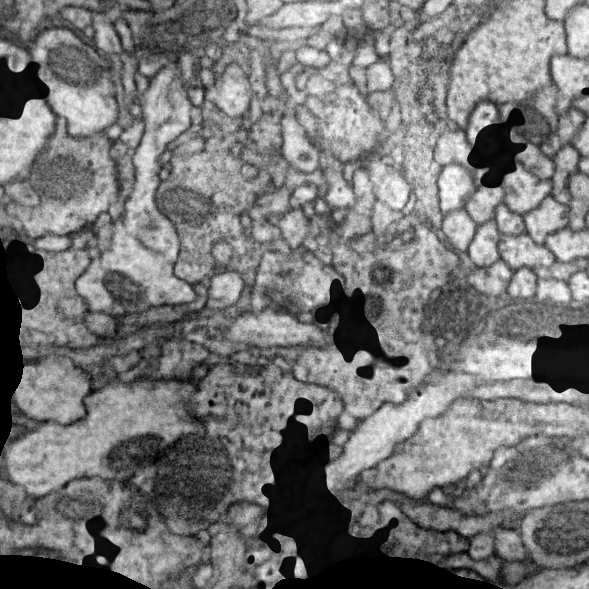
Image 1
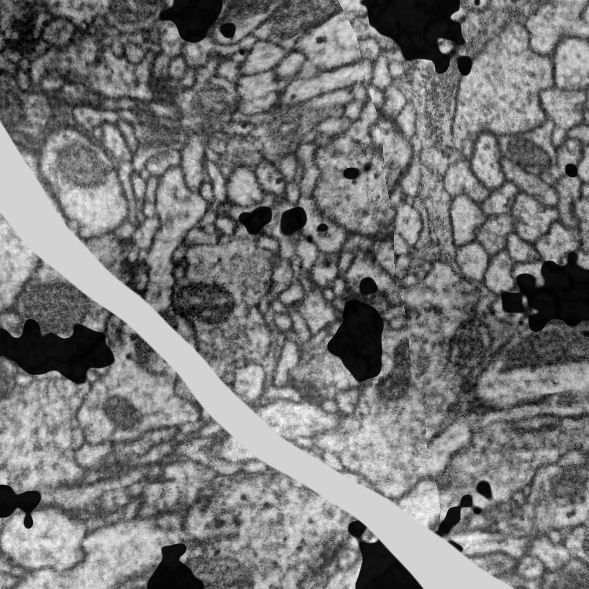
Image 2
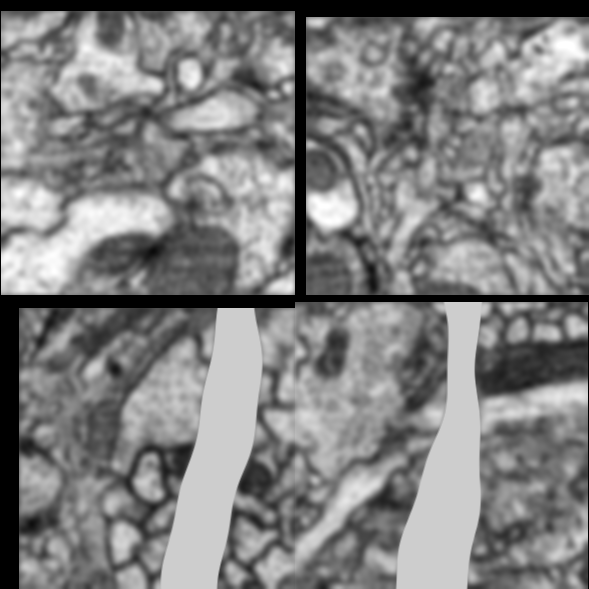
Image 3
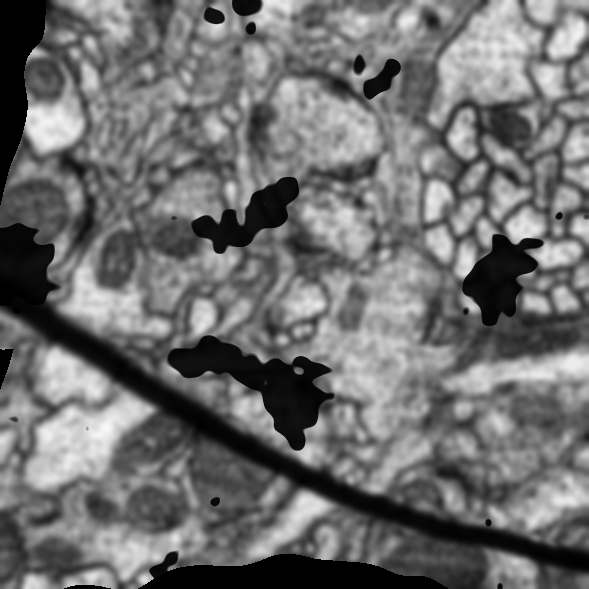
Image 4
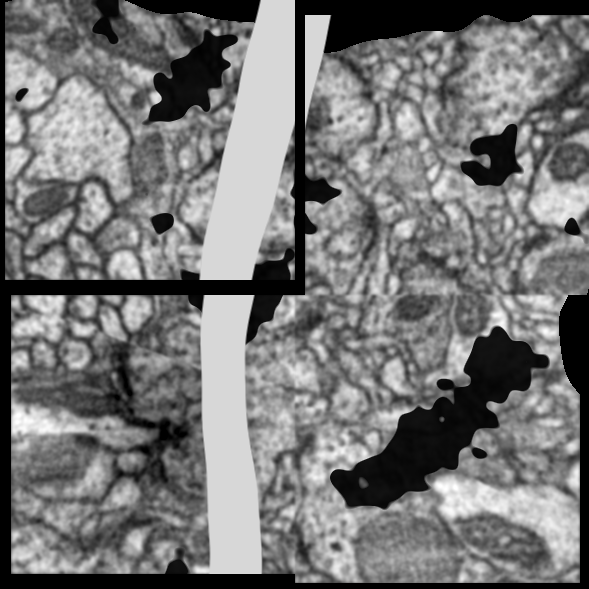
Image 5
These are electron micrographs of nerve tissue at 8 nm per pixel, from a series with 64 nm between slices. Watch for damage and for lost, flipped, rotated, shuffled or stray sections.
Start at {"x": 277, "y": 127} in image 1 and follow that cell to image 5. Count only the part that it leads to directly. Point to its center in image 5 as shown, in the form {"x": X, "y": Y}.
{"x": 409, "y": 253}

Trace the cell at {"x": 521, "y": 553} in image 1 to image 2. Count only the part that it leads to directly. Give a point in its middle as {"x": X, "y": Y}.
{"x": 555, "y": 556}

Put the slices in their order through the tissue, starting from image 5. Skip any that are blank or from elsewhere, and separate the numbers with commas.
5, 4, 3, 2, 1

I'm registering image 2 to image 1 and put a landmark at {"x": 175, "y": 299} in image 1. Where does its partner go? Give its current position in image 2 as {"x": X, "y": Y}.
{"x": 177, "y": 420}

